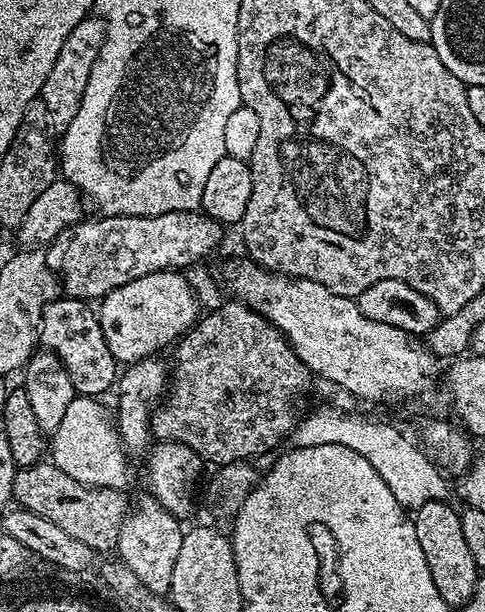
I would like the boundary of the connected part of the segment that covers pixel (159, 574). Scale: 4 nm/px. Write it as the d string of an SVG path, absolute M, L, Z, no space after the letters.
M150 493L133 500L126 520L122 522L116 555L136 575L151 594L169 596L172 571L179 556L184 527L180 519L164 509L160 501Z

